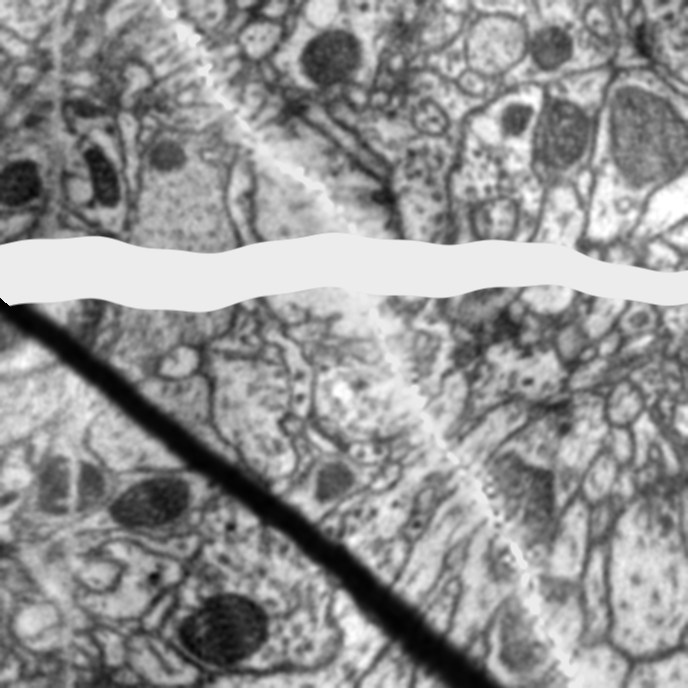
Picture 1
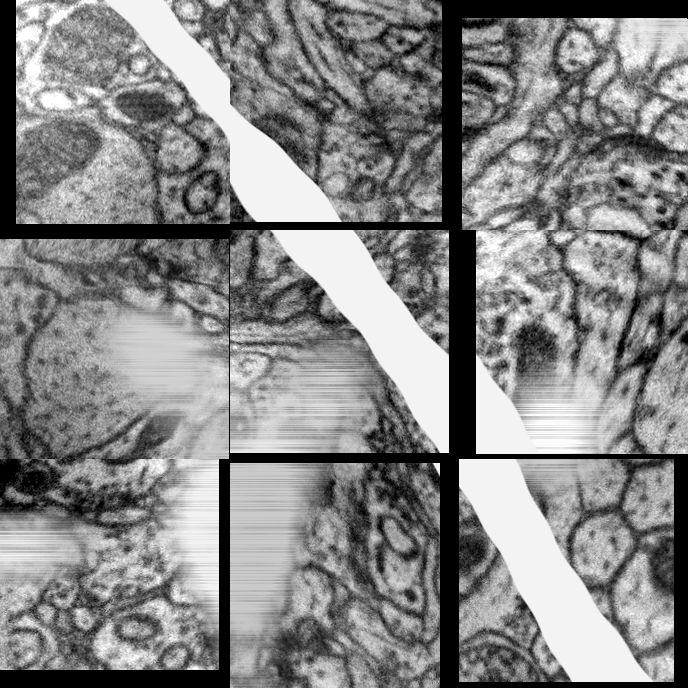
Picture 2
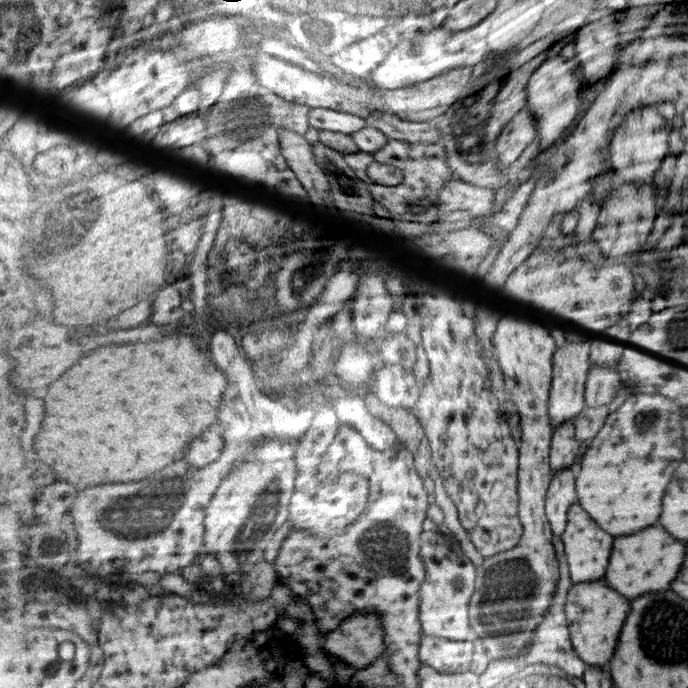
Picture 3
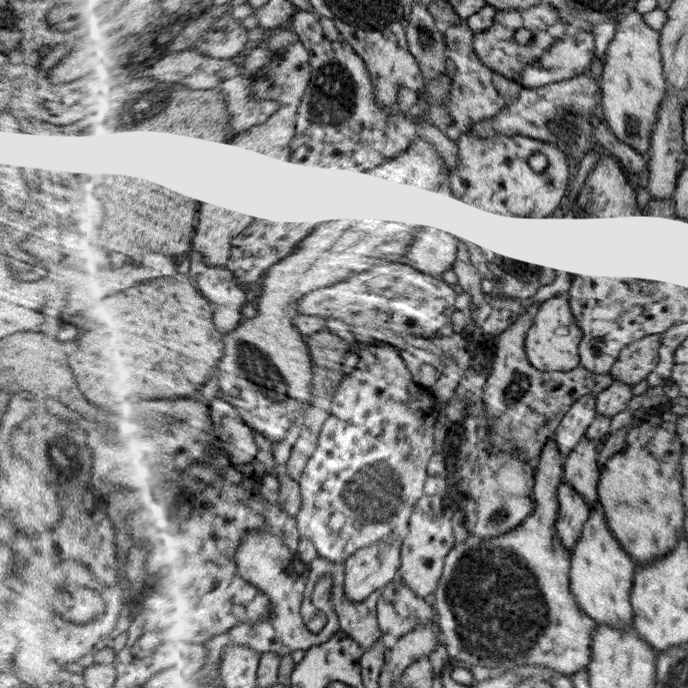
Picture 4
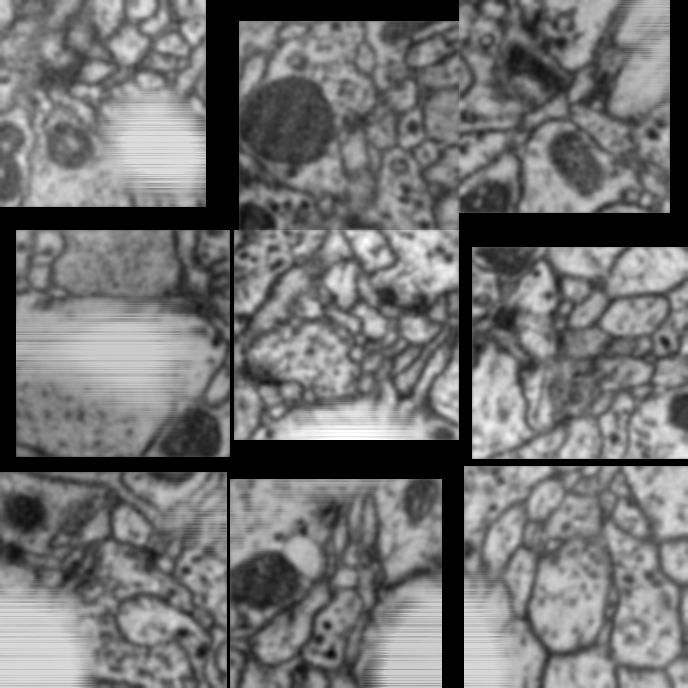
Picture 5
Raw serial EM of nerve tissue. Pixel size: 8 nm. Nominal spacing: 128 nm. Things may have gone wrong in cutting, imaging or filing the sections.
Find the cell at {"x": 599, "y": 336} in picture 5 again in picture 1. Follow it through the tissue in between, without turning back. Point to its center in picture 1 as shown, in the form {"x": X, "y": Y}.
{"x": 573, "y": 347}

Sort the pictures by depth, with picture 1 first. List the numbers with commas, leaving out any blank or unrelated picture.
1, 5, 4, 3, 2

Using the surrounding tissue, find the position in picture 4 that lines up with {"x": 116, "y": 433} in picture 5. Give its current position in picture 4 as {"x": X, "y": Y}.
{"x": 175, "y": 366}

